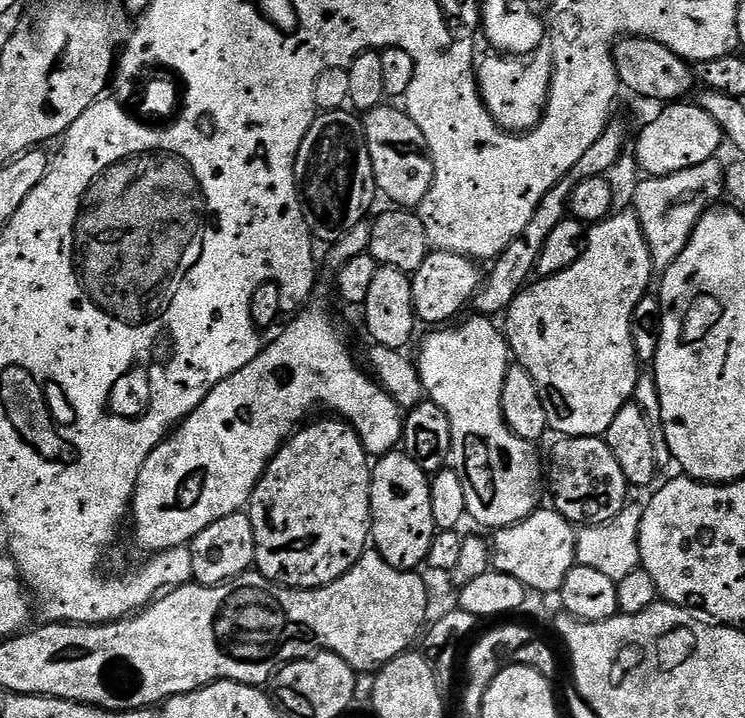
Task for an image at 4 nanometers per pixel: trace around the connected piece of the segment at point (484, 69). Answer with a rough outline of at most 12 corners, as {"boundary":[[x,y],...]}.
{"boundary":[[469,47],[492,125],[522,138],[545,123],[557,57]]}

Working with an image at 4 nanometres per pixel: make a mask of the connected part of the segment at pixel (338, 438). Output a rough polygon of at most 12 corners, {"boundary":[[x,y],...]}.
{"boundary":[[343,418],[297,427],[246,509],[255,571],[324,588],[372,535]]}

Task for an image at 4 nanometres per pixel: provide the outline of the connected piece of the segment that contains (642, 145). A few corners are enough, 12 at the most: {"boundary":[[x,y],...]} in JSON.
{"boundary":[[672,102],[636,140],[649,177],[713,159],[724,131],[699,103]]}

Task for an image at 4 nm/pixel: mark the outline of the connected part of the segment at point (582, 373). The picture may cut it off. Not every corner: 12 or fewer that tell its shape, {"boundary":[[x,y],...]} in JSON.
{"boundary":[[635,211],[521,288],[511,355],[549,429],[603,437],[635,397],[654,280]]}

